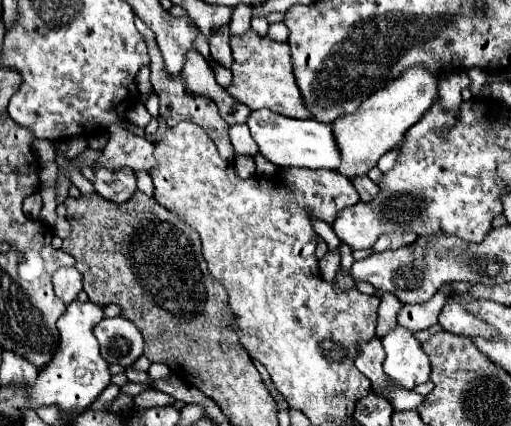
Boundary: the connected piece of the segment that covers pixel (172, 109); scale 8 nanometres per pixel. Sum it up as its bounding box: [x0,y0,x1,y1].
[135,17,235,161]

